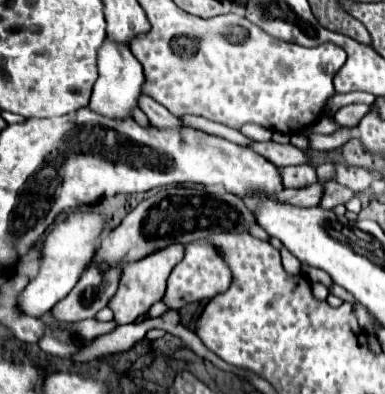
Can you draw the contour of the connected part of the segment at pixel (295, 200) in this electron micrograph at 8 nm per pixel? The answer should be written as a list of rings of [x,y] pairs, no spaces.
[[[315,182],[315,184],[305,186],[305,188],[293,188],[293,190],[283,188],[283,192],[277,192],[273,198],[283,202],[283,204],[305,208],[305,206],[317,206],[321,200],[321,194],[323,194],[323,184]]]

